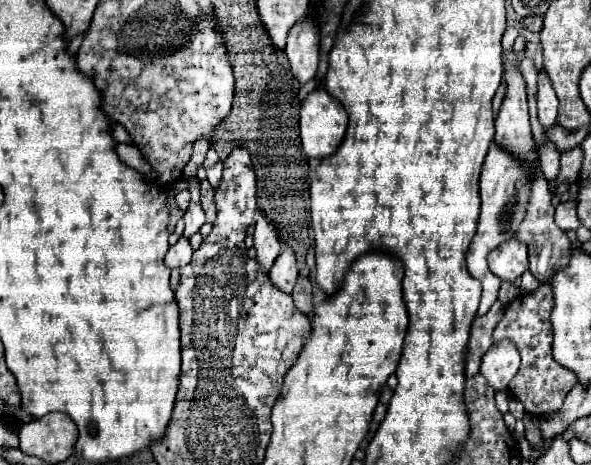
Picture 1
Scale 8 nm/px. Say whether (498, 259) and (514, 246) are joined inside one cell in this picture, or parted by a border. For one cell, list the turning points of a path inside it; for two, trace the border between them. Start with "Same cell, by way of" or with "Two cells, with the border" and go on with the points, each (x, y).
Same cell, by way of (507, 255)

